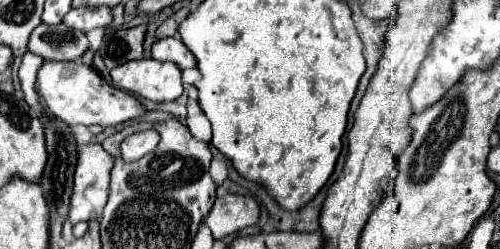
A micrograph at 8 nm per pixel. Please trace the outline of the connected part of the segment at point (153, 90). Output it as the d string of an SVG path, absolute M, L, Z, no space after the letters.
M154 58L132 60L132 62L126 62L126 64L116 66L110 72L110 76L112 76L112 84L114 86L118 86L118 88L122 88L126 92L138 94L142 98L154 100L154 102L170 102L170 100L176 100L182 94L180 68L174 62L158 62Z

